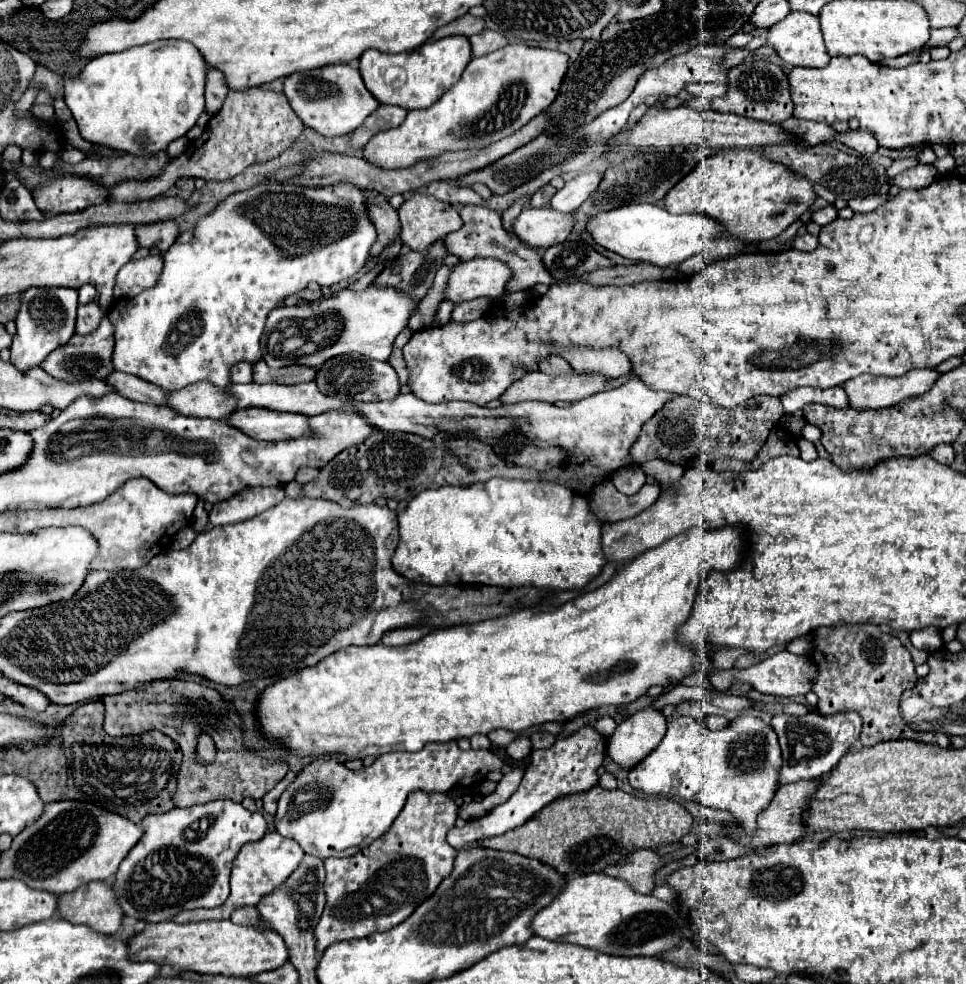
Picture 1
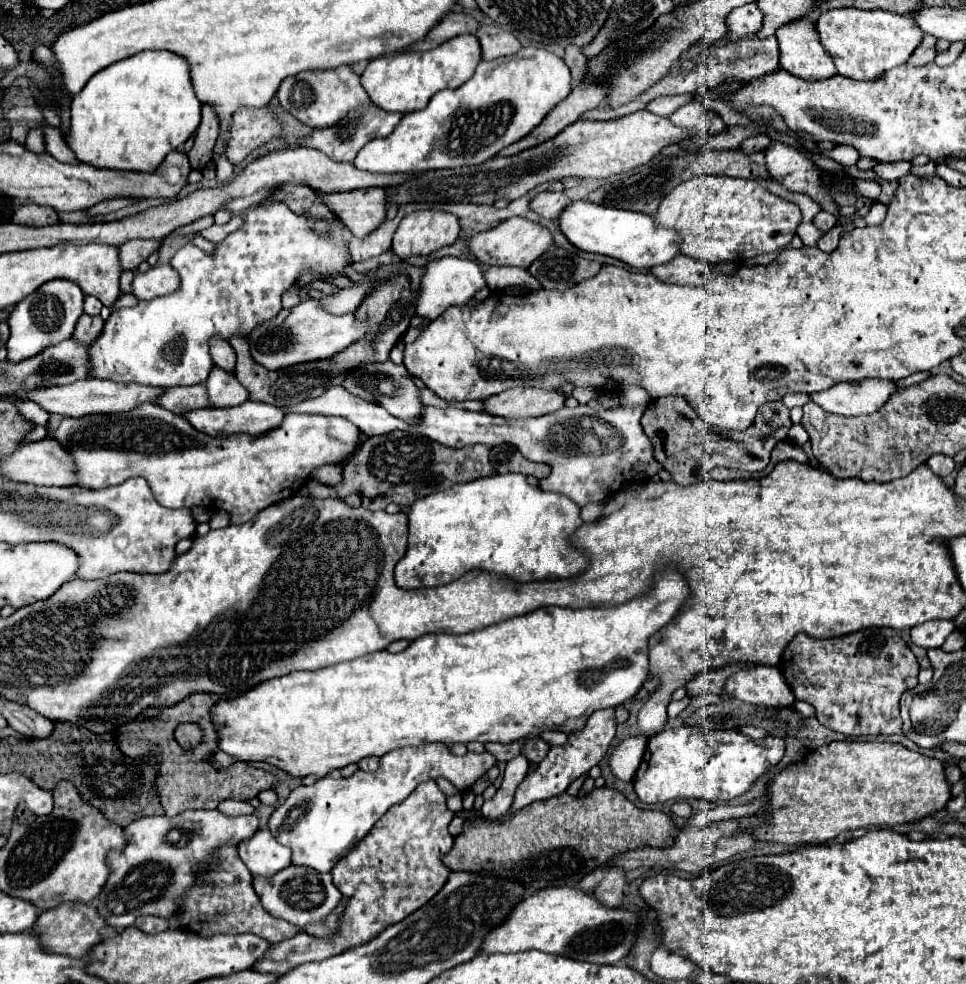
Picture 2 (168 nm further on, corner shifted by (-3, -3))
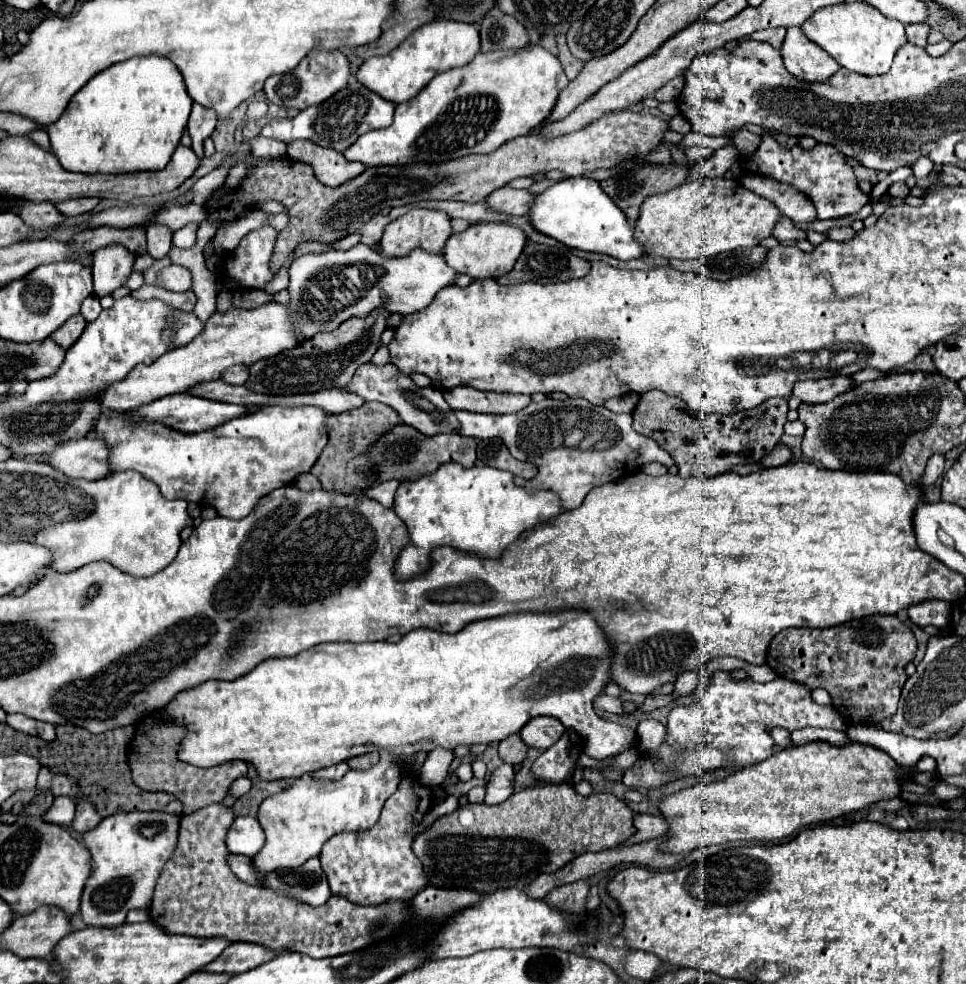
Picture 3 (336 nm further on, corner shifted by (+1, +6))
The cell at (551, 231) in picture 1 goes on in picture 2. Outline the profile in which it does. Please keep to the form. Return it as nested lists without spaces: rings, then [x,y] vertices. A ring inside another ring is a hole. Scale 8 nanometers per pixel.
[[[512,217],[488,231],[476,233],[466,241],[470,255],[480,265],[506,265],[506,267],[522,267],[526,269],[534,259],[538,259],[546,249],[552,247],[552,235],[546,227],[532,223],[524,217]]]

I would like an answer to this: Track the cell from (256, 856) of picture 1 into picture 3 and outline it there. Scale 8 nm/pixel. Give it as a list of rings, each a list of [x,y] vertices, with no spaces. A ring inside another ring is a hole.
[[[238,816],[228,832],[228,848],[232,854],[256,856],[266,842],[264,830],[256,818]]]

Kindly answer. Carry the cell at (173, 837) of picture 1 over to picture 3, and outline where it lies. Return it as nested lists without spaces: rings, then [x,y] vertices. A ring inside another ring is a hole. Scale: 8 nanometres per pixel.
[[[120,812],[84,834],[92,854],[92,876],[82,894],[80,914],[88,926],[118,926],[128,910],[150,908],[156,880],[166,862],[174,856],[180,832],[180,816],[170,812]]]

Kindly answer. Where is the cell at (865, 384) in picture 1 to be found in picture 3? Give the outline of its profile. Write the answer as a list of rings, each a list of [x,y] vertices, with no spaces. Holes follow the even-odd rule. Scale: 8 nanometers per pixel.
[[[832,376],[832,378],[822,378],[822,380],[806,380],[798,382],[792,390],[794,396],[798,396],[802,402],[808,404],[824,404],[828,400],[834,400],[836,396],[854,390],[856,382],[852,376]]]

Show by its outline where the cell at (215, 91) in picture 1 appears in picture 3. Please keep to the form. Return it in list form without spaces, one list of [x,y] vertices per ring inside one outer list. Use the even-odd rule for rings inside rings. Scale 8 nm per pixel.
[[[194,104],[190,120],[188,120],[188,132],[190,132],[190,138],[192,138],[192,150],[198,158],[204,158],[202,144],[214,132],[214,128],[216,128],[214,110],[204,108],[200,104]]]

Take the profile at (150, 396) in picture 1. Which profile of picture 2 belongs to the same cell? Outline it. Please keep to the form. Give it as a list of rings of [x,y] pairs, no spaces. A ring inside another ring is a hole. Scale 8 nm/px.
[[[188,385],[188,387],[170,387],[166,393],[158,399],[158,405],[174,411],[174,413],[186,413],[190,409],[206,407],[206,385]]]

